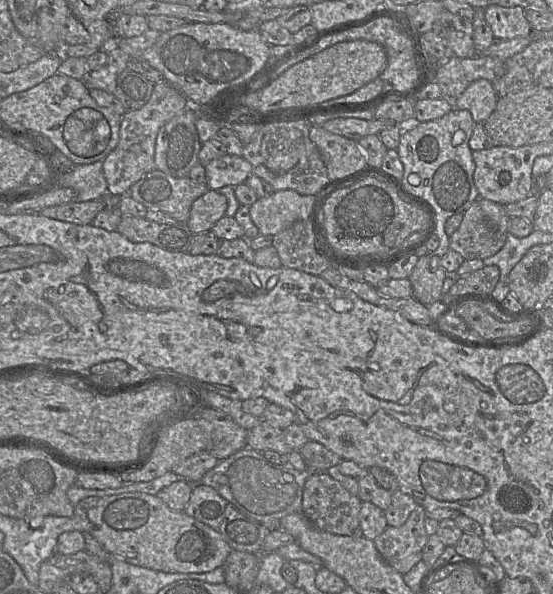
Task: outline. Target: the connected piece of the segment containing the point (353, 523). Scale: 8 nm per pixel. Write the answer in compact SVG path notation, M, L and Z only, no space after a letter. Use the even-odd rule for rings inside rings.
M319 472L311 475L305 481L302 494L302 513L314 527L321 531L361 537L363 536L359 522L361 502L358 496L352 495L327 472Z

